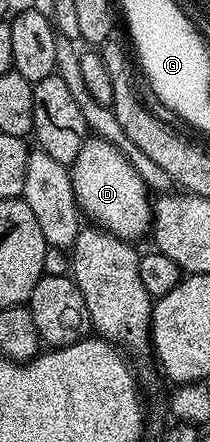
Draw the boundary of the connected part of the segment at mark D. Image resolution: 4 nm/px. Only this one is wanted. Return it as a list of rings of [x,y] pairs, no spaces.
[[[89,137],[84,140],[78,157],[70,164],[76,205],[93,224],[103,227],[119,239],[136,241],[139,235],[147,236],[152,226],[153,200],[150,190],[139,177],[127,157],[106,140]]]

